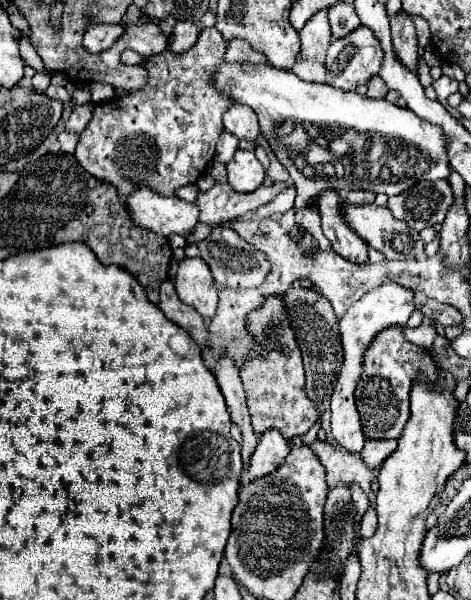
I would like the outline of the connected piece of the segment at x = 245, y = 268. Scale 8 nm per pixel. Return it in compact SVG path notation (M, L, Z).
M215 226L205 240L189 244L185 248L185 254L203 258L211 268L215 284L221 288L257 288L259 284L265 282L265 276L269 276L271 268L269 258L261 256L261 252L253 248L253 244L241 240L241 236L237 236L229 226Z

